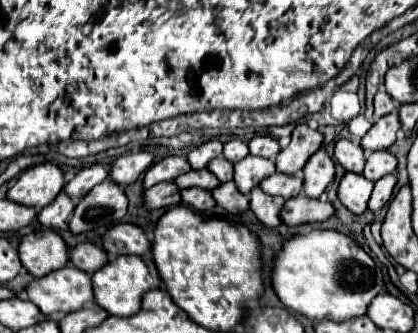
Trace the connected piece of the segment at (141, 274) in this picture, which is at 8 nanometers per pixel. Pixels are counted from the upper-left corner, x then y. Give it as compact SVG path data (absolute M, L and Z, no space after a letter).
M150 254L144 256L116 256L114 260L106 262L100 270L92 274L92 290L94 300L100 308L108 310L112 316L132 316L140 310L140 300L148 290L160 288L160 276L156 272L154 260Z

